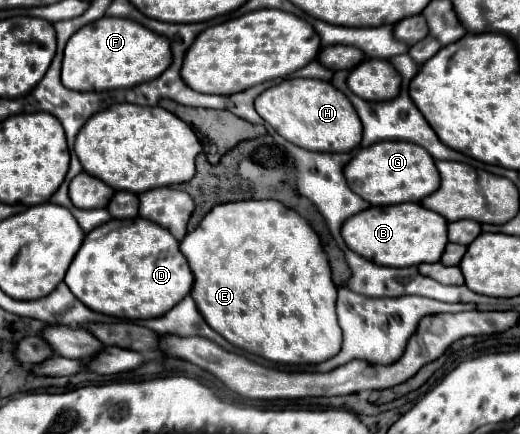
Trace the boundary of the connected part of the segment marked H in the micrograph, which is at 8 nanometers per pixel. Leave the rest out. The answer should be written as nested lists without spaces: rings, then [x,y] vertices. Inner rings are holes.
[[[285,79],[263,91],[255,99],[255,109],[281,137],[309,151],[343,153],[361,141],[361,121],[353,105],[339,89],[321,79]]]

